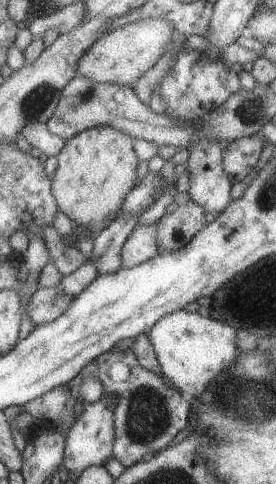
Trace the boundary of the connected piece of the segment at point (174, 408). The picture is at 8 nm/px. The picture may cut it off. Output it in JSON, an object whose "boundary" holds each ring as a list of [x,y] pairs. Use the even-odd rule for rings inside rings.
{"boundary":[[[132,348],[110,349],[102,355],[98,355],[94,361],[86,363],[84,369],[65,383],[68,393],[76,401],[74,405],[74,417],[80,415],[82,411],[82,400],[78,394],[78,388],[84,379],[92,376],[98,379],[102,385],[103,394],[116,397],[116,407],[114,407],[114,441],[112,442],[112,455],[125,468],[132,463],[138,462],[146,453],[160,451],[164,449],[186,425],[188,425],[191,415],[188,398],[183,396],[179,390],[166,383],[166,381],[156,373],[144,369],[139,363]],[[120,361],[128,367],[128,377],[122,382],[113,382],[108,376],[108,369],[111,363]]]}

